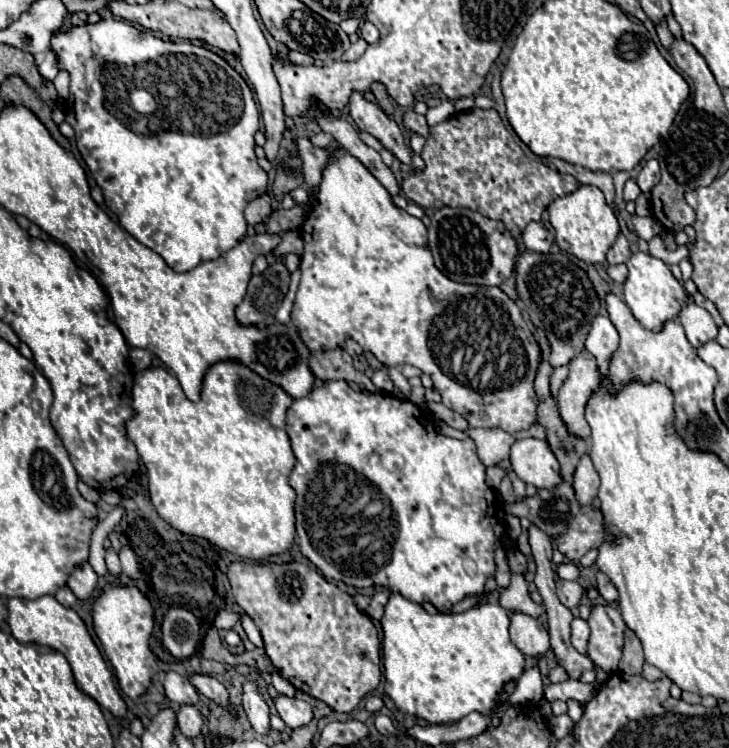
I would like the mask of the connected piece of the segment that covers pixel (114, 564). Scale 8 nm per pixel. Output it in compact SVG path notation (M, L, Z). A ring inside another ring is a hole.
M106 548L106 566L112 574L120 574L122 568L120 568L120 560L118 560L118 554L114 548Z

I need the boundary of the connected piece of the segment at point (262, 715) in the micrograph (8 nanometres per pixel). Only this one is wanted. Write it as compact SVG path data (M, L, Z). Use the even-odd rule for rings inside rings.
M246 680L242 684L242 700L244 700L244 710L246 710L246 716L252 724L252 728L256 732L268 732L270 730L270 724L268 724L270 708L268 708L264 696L258 692L256 682Z

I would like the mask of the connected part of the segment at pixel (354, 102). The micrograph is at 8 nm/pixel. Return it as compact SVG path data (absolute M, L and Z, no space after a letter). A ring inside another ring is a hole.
M362 92L352 94L350 116L360 130L366 130L374 138L378 138L382 142L382 146L386 150L390 150L401 163L408 165L412 162L412 150L410 150L410 146L406 146L398 124L394 120L388 120L388 116L376 104L366 102Z

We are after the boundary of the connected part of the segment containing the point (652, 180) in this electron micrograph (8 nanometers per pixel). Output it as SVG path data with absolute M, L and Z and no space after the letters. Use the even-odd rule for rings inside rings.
M648 160L636 178L642 192L650 192L660 182L660 166L656 160Z

